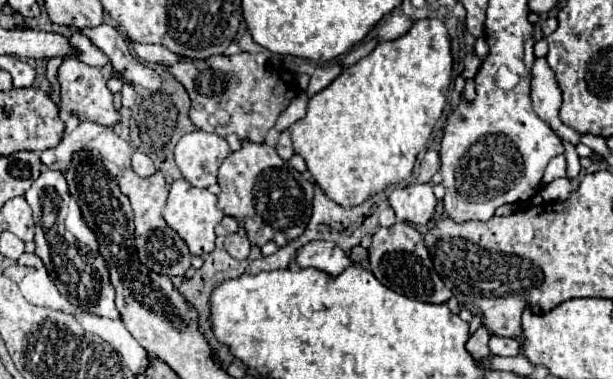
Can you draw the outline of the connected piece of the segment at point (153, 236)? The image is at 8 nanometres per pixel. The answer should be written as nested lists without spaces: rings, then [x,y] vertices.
[[[124,169],[124,175],[118,177],[118,185],[124,195],[128,195],[132,209],[134,209],[134,223],[136,223],[136,249],[140,261],[156,271],[170,277],[182,277],[190,269],[190,251],[186,243],[178,237],[174,229],[170,229],[162,217],[162,209],[168,199],[168,185],[164,181],[164,175],[158,171],[152,177],[138,177],[132,169]]]

